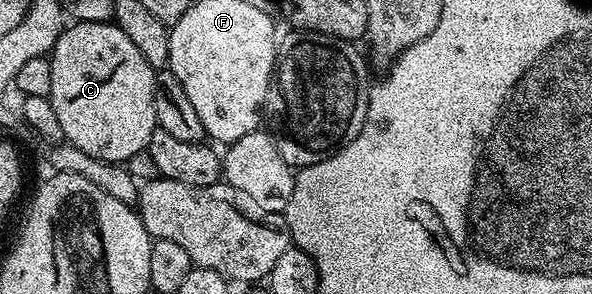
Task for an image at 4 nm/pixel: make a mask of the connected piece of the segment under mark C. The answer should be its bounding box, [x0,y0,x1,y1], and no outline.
[49,21,156,164]

